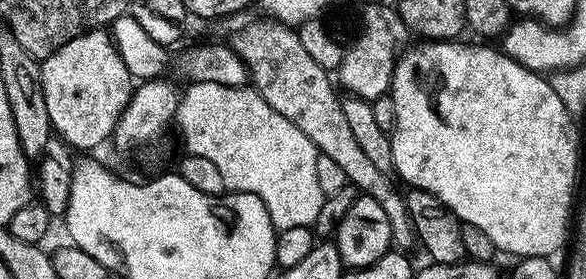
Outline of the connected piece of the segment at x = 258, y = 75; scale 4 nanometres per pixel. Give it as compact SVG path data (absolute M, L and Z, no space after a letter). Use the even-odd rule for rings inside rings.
M261 19L246 25L232 40L232 48L246 64L246 71L253 88L272 107L280 111L288 123L300 127L308 139L317 147L319 154L333 159L341 167L351 186L355 185L361 196L369 197L375 206L382 208L386 216L385 228L388 237L395 241L397 248L410 251L415 248L414 224L408 215L408 207L403 190L390 182L390 173L382 173L376 163L371 163L368 155L356 144L356 139L348 127L339 94L334 94L335 86L327 70L321 69L304 51L297 32L291 26L281 25L273 19ZM330 81L331 85L330 86ZM390 228L390 229L389 229Z

